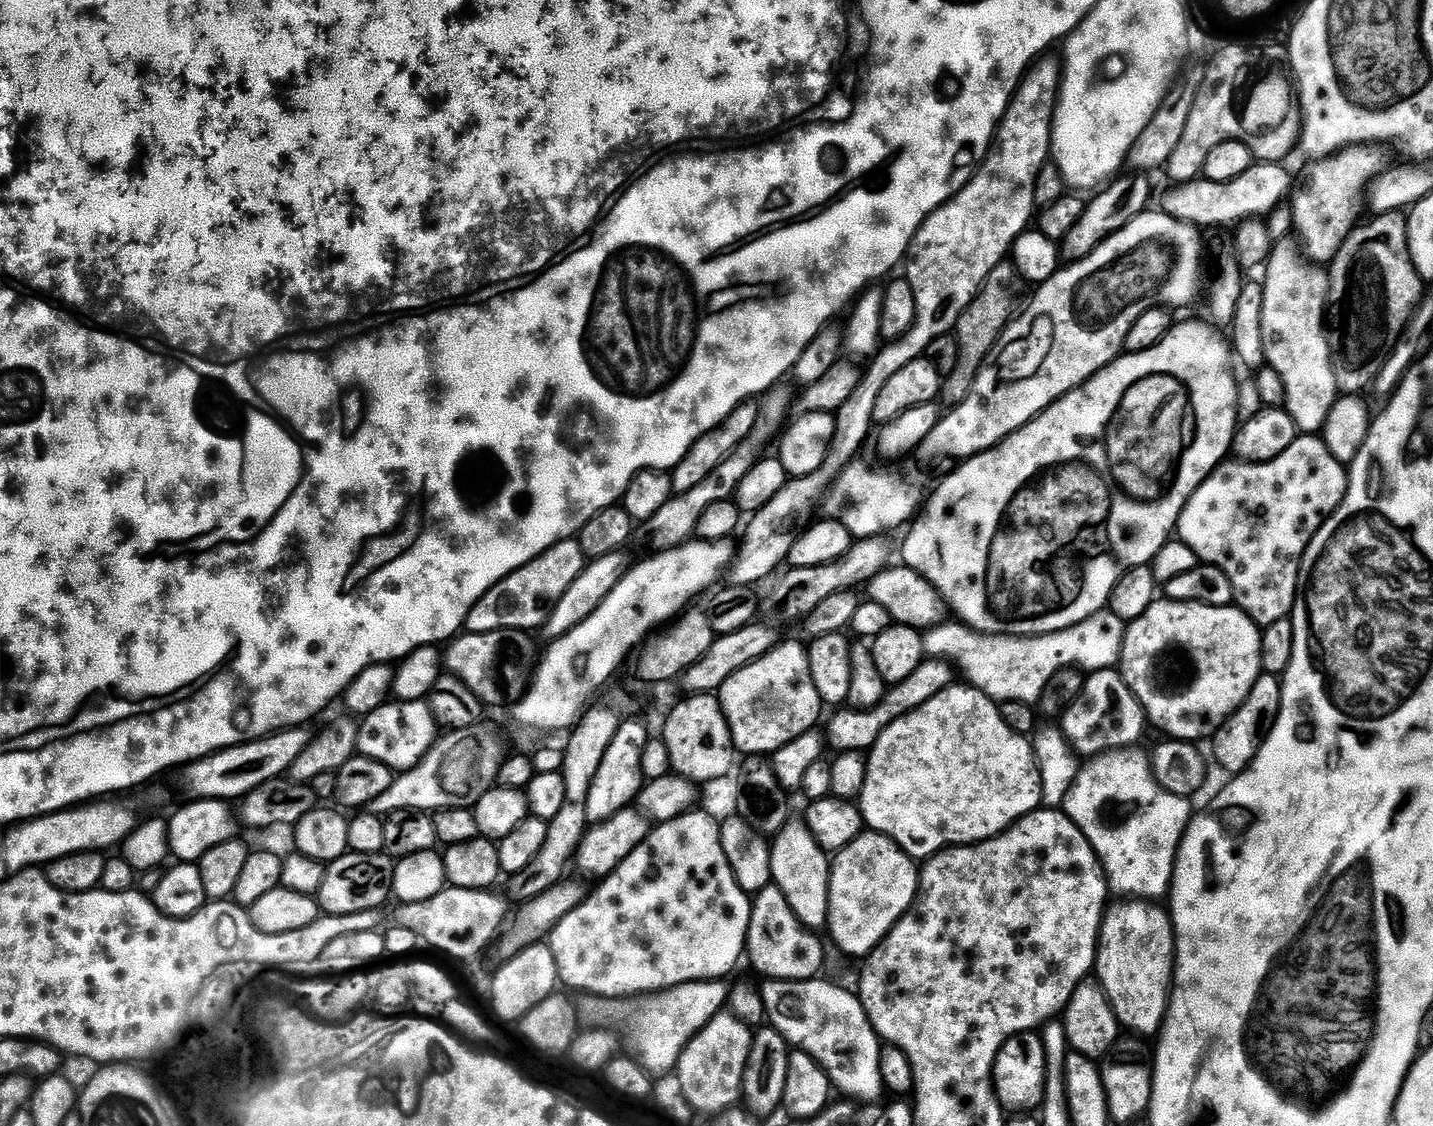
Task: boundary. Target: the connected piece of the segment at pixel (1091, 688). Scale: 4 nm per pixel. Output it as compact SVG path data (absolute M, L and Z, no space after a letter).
M1119 671L1092 672L1084 684L1084 693L1064 716L1064 736L1073 753L1099 758L1121 750L1132 750L1144 736L1150 716L1136 693Z

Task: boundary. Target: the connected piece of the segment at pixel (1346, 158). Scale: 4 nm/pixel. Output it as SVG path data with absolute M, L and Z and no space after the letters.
M1353 146L1311 165L1308 196L1297 198L1292 216L1296 219L1296 232L1304 247L1303 255L1313 265L1331 265L1340 253L1340 248L1347 242L1348 235L1357 227L1356 215L1360 212L1360 204L1362 208L1362 193L1382 171L1379 158L1367 156L1364 152L1367 151Z

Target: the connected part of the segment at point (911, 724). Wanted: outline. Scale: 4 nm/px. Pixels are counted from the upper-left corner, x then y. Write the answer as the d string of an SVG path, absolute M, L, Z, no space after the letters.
M953 686L942 690L930 702L918 706L910 714L898 718L878 738L878 742L867 753L868 774L864 783L864 790L858 797L858 807L864 813L864 823L873 832L881 832L902 849L907 856L917 862L927 862L937 854L943 853L949 848L957 846L971 846L981 844L983 840L992 840L996 836L1008 831L1017 820L1030 815L1041 807L1043 798L1043 778L1038 763L1038 752L1032 749L1032 740L1027 736L1020 736L1006 722L1001 705L991 700L986 693L980 692L971 686Z

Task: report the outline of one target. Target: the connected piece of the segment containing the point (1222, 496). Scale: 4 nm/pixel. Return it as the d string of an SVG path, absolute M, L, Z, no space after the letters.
M1300 434L1297 435L1294 446L1290 446L1290 450L1286 450L1281 456L1273 460L1249 462L1244 458L1225 459L1224 463L1218 465L1212 471L1212 475L1206 477L1202 482L1202 486L1198 486L1196 493L1188 499L1188 504L1184 508L1182 515L1180 515L1178 536L1186 546L1190 546L1190 550L1196 552L1197 557L1201 561L1216 565L1217 568L1221 568L1224 571L1226 578L1230 578L1230 582L1236 591L1235 607L1245 612L1257 626L1267 626L1279 620L1287 620L1293 615L1294 609L1298 604L1298 597L1302 592L1304 553L1307 552L1310 542L1315 538L1317 530L1324 525L1325 519L1331 516L1335 512L1336 507L1344 501L1344 495L1347 492L1348 472L1346 471L1345 465L1340 464L1338 458L1334 458L1334 454L1330 454L1330 450L1319 435Z

